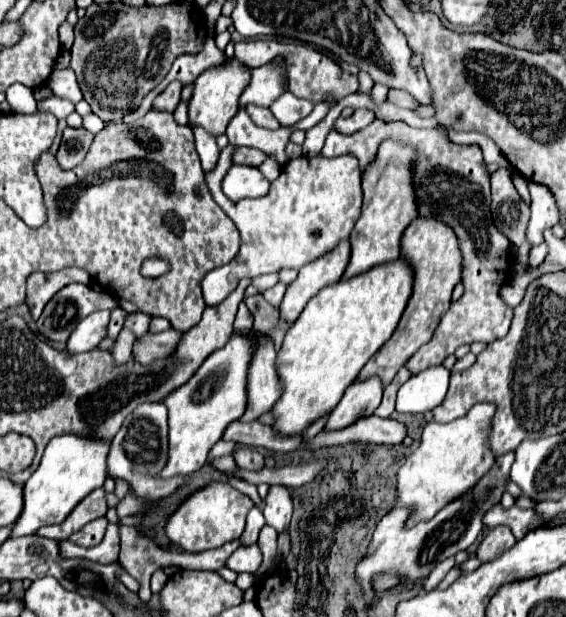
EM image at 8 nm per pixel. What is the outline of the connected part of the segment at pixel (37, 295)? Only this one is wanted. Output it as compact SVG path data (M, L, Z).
M64 268L60 272L52 272L52 274L44 274L44 272L34 272L32 276L28 276L28 290L26 290L26 304L30 308L30 314L34 320L38 320L38 316L42 314L44 304L66 284L70 282L82 282L82 284L90 284L90 276L88 272L80 270L80 268Z

